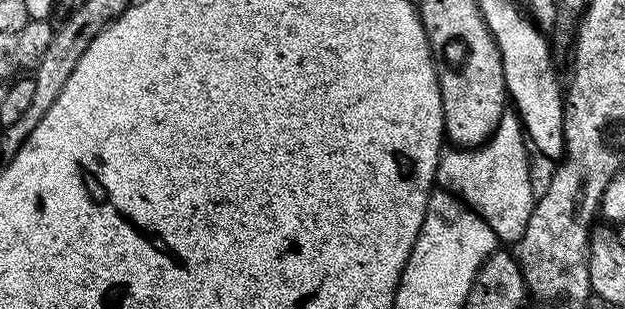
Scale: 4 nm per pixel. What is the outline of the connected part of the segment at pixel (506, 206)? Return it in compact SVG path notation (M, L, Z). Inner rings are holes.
M504 113L497 129L480 147L447 149L440 154L439 164L435 170L436 184L442 190L449 191L462 199L471 210L476 211L487 222L489 229L493 229L496 240L503 242L504 239L505 242L511 243L507 245L518 244L519 238L525 233L525 225L529 225L529 217L535 208L537 198L537 191L531 188L531 163L527 160L527 151L529 152L529 143L525 138L519 116L514 113Z

